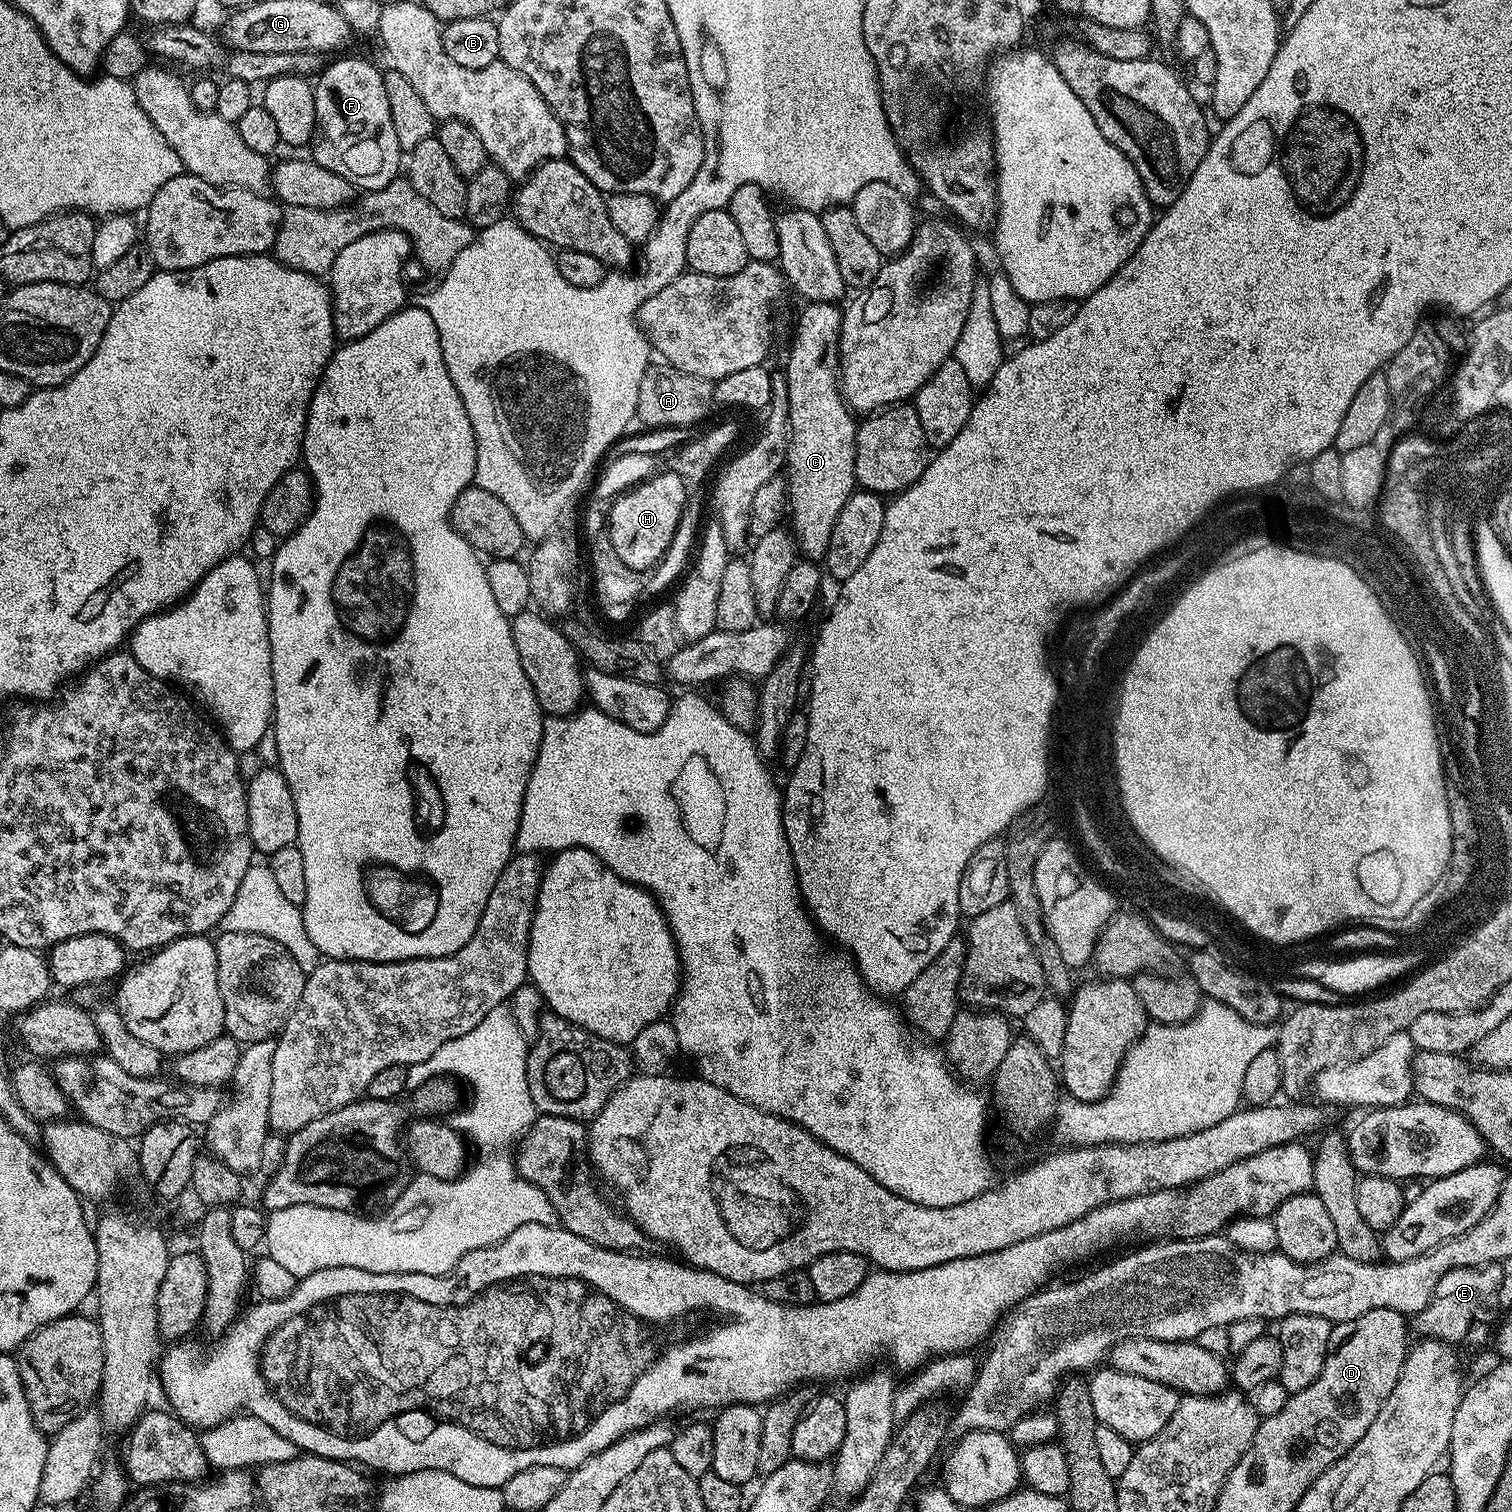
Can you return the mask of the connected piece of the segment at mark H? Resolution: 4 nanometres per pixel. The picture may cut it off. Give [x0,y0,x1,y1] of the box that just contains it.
[607,470,686,573]

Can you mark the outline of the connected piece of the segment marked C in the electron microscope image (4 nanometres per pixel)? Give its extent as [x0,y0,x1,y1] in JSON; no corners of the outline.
[786,302,857,558]

